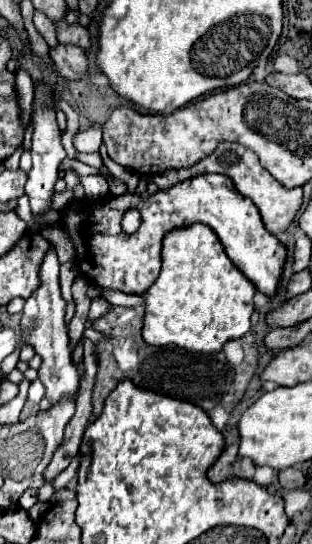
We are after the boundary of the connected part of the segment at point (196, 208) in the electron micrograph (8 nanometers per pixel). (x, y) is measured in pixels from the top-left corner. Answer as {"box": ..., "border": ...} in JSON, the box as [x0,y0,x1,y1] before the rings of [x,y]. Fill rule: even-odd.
{"box":[62,174,286,296],"border":[[[202,174],[180,182],[170,190],[158,190],[148,200],[140,200],[134,194],[122,194],[106,196],[102,202],[70,202],[62,220],[76,244],[76,262],[82,274],[90,276],[100,288],[120,290],[124,294],[142,294],[156,282],[162,262],[162,238],[166,232],[186,226],[186,222],[208,224],[222,240],[228,258],[266,296],[276,294],[286,262],[286,248],[266,230],[256,206],[234,188],[234,182],[228,176],[222,174]],[[126,208],[138,208],[142,214],[138,232],[130,236],[120,230],[120,218]]]}

